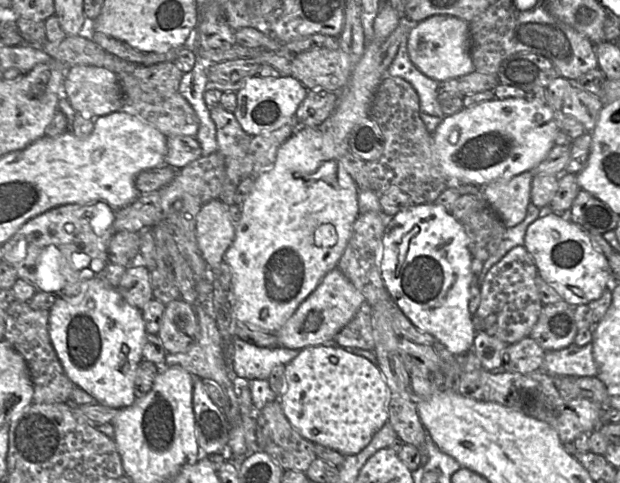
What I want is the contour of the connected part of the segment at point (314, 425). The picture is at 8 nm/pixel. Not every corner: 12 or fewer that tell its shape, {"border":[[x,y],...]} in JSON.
{"border":[[323,344],[278,398],[306,440],[344,456],[388,422],[376,363]]}

